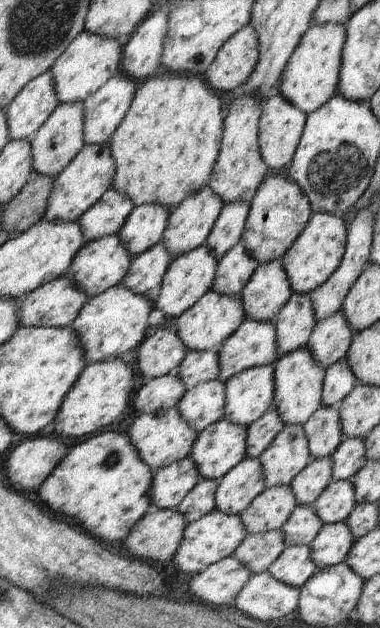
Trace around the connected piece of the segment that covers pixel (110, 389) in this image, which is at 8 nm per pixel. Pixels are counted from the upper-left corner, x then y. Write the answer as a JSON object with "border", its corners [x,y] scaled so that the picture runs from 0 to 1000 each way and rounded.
{"border":[[[292,568],[268,576],[224,580],[203,607],[176,624],[137,670],[134,686],[155,696],[213,696],[245,689],[266,680],[316,669],[345,645],[350,629],[350,600],[361,596],[355,581],[332,580],[316,568]]]}

